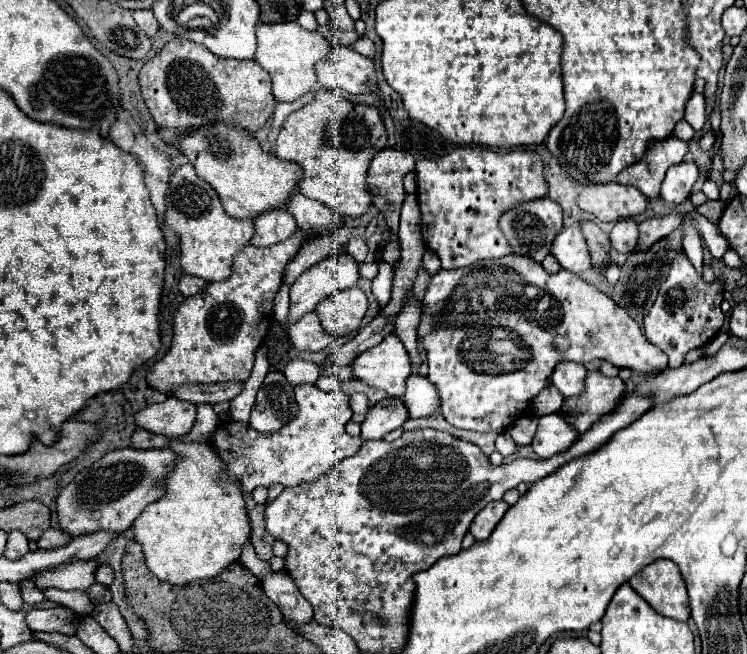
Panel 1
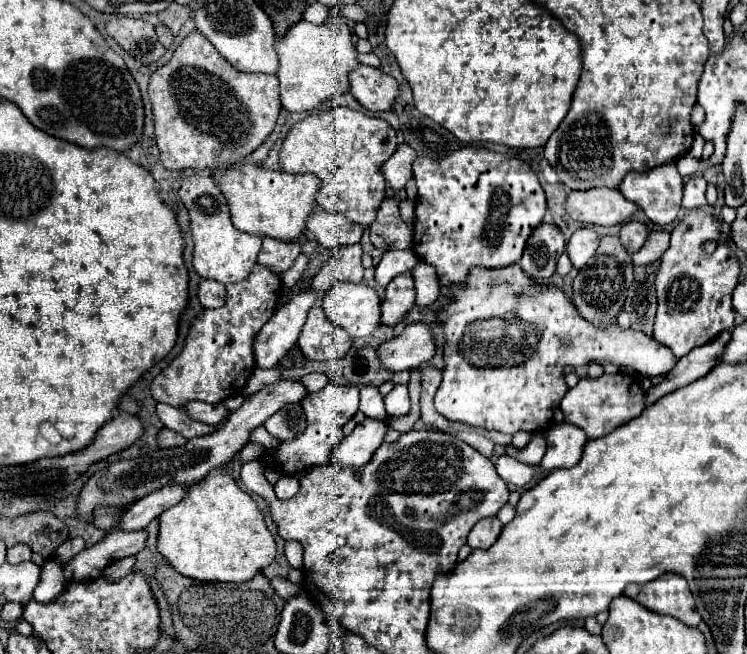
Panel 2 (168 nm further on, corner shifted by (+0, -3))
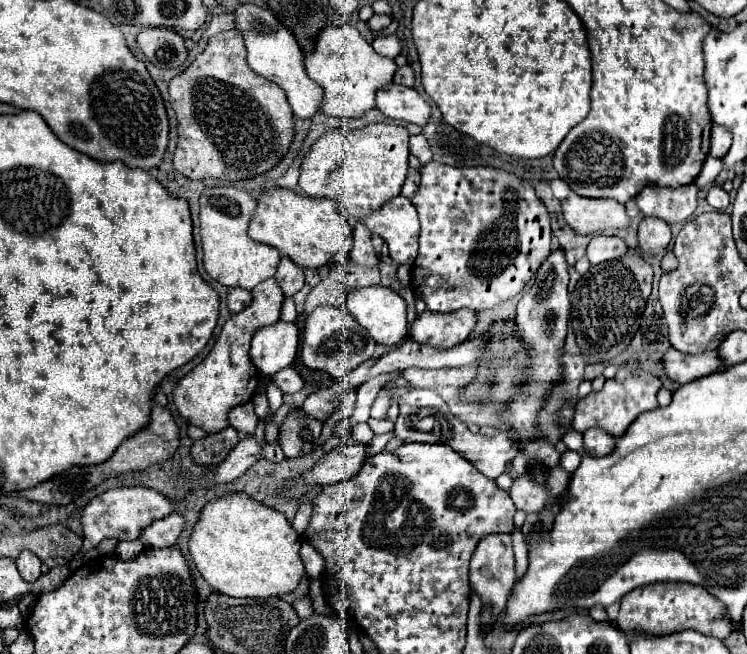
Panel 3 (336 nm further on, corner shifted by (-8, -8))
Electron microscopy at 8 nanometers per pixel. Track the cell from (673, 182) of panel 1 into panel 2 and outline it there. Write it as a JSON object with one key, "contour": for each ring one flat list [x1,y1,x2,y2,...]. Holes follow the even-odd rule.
{"contour":[[691,177,683,187,683,207,697,209,707,205,705,189,707,189,707,181,703,177]]}

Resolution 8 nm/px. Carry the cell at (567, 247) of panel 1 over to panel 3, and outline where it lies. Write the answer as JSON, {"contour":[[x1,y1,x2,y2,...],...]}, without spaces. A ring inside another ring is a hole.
{"contour":[[597,234,591,238,589,246,587,246,587,258,591,262,591,266,601,264,605,260,613,260,613,258,621,258,627,252,627,244,617,238,617,236,603,236]]}

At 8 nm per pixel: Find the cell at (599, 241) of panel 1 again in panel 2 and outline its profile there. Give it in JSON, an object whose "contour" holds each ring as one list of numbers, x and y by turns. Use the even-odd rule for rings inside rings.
{"contour":[[601,237,597,255,589,259,587,265,581,267,577,277,573,279,571,301,583,319,595,323,597,327,609,327,623,309,633,281,633,259,623,249,619,237]]}

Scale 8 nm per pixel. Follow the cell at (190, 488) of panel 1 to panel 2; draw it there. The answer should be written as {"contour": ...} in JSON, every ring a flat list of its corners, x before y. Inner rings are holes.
{"contour":[[229,465,221,467,219,471,211,471,201,483,191,487,189,495,181,503,163,511,159,519,159,551,167,557,173,569,197,581,243,583,247,579,253,579,267,565,271,565,277,555,277,545,271,531,265,525,263,513,259,511,255,499,235,483]]}

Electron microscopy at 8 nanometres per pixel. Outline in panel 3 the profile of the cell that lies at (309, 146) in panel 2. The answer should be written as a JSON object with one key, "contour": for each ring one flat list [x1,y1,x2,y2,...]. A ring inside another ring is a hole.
{"contour":[[367,124,359,130,353,130,349,134,343,134,341,128,329,130,323,136,315,140,315,144,309,148,301,162,301,174,299,174,299,192,307,196,327,196,335,198,341,204,341,210,345,216,353,220,361,220,375,212,375,208,381,208,387,200,399,196,401,186,407,176,407,160,409,160,409,132,403,126,397,124]]}

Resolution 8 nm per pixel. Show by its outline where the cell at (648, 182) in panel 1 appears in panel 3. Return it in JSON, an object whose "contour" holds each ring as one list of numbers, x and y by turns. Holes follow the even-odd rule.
{"contour":[[687,184,683,188,659,188,647,186,635,196,637,208,645,216,661,218,667,224,679,224,693,216,697,206,697,188]]}

